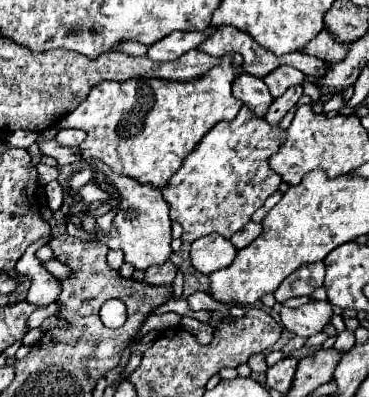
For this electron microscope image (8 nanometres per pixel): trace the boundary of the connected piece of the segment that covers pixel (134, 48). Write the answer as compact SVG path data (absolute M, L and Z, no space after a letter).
M119 41L119 45L115 45L115 49L111 49L111 51L125 53L125 55L145 55L147 47L139 45L137 41Z

